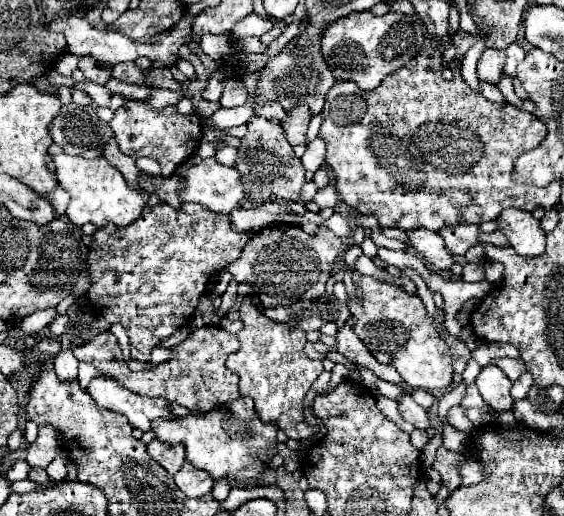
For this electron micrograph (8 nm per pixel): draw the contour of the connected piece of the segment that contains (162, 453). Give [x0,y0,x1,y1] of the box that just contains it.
[147,438,185,476]

